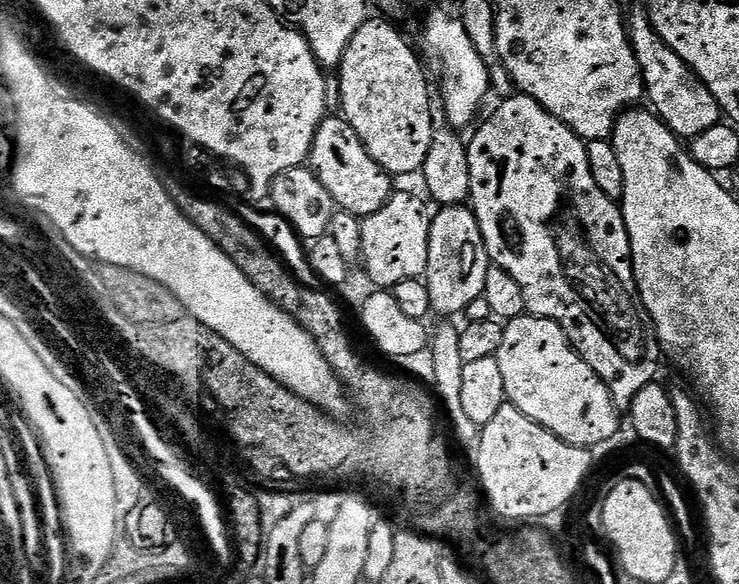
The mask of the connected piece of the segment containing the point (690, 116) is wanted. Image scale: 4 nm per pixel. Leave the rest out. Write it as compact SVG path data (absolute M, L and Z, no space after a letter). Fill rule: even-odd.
M637 6L632 13L629 11L626 27L628 41L638 58L640 73L644 79L647 103L651 111L664 121L664 125L680 137L681 141L690 142L698 134L710 130L710 126L721 123L720 103L714 98L714 94L710 94L698 74L694 74L694 70L690 70L690 66L686 66L686 62L682 62L682 58L678 58L678 54L674 54L674 50L670 50L666 42L662 42L658 30L654 30L647 8Z

